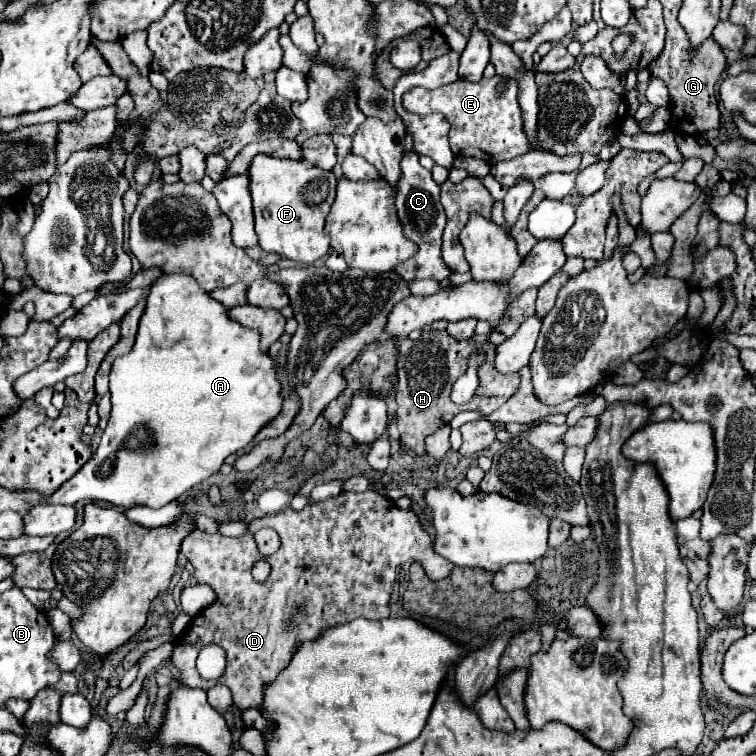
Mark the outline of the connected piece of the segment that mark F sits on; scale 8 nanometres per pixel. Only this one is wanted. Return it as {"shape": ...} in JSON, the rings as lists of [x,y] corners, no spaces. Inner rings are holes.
{"shape":[[[256,155],[250,167],[250,191],[254,203],[254,217],[256,217],[256,233],[258,245],[266,253],[278,253],[280,257],[288,257],[298,263],[312,265],[320,257],[330,251],[330,235],[324,231],[326,215],[336,197],[336,177],[332,171],[318,169],[308,161],[294,161],[294,159],[276,159],[270,155]]]}

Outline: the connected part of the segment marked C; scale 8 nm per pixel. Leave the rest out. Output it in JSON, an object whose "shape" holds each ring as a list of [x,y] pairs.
{"shape":[[[408,153],[402,159],[402,177],[398,179],[398,189],[394,189],[394,205],[398,211],[398,219],[402,221],[402,229],[410,241],[418,245],[418,253],[410,257],[410,261],[402,261],[398,269],[394,269],[402,279],[436,279],[442,281],[450,277],[450,269],[442,259],[442,231],[446,227],[446,213],[440,203],[440,185],[432,179],[432,173],[418,163],[418,153]]]}

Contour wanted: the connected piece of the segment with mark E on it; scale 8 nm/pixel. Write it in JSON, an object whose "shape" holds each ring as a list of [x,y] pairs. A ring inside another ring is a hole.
{"shape":[[[494,75],[492,79],[482,79],[478,83],[468,83],[468,81],[458,79],[454,83],[428,91],[428,97],[430,97],[430,101],[426,103],[428,113],[442,113],[448,119],[448,123],[452,125],[450,145],[452,145],[454,155],[476,157],[476,159],[482,159],[482,161],[494,165],[498,161],[508,161],[508,159],[514,159],[514,157],[530,151],[526,133],[522,133],[522,111],[518,105],[518,81],[516,79],[498,77],[498,75]]]}

